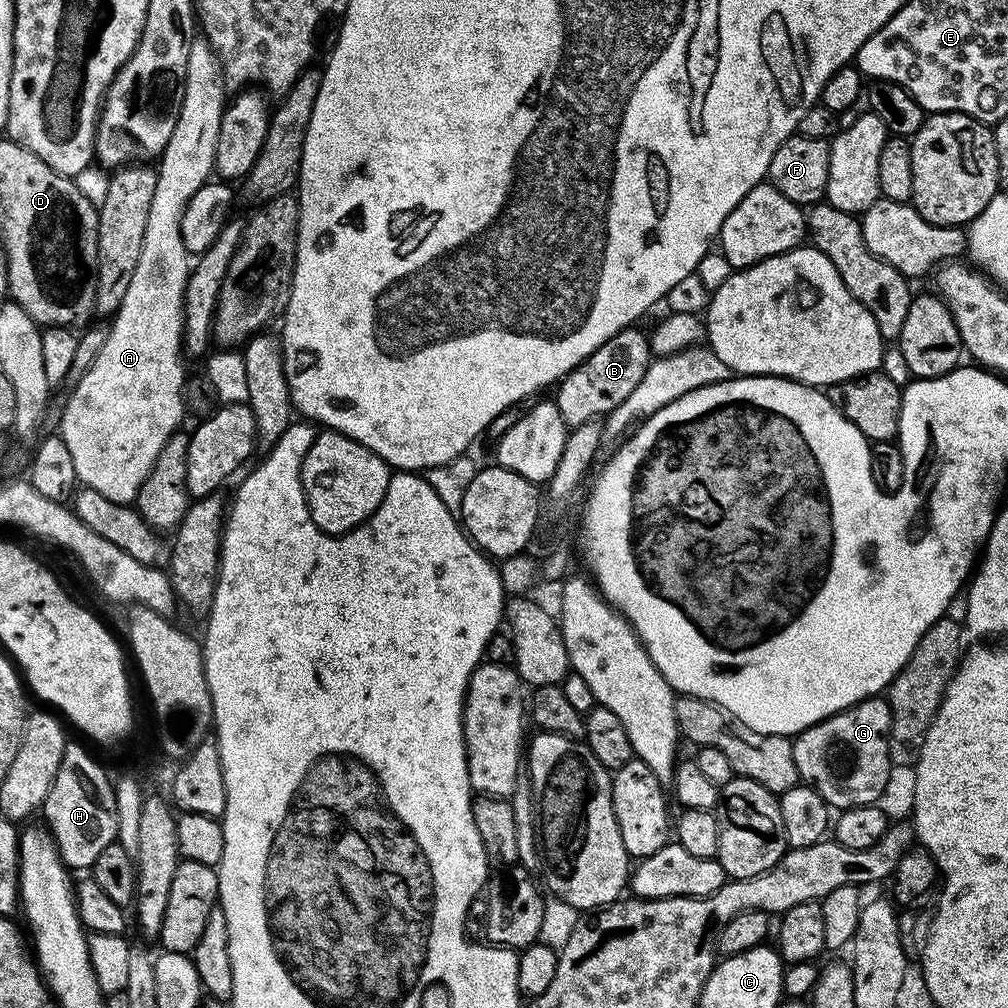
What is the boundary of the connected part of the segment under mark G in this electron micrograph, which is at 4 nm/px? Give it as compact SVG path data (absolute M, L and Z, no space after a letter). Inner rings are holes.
M883 695L859 700L851 708L836 712L814 726L796 733L792 740L794 766L797 777L813 787L820 784L818 794L836 810L857 808L859 804L875 804L888 788L894 765L888 754L888 733L892 731L892 711ZM832 748L844 748L852 756L852 768L844 768L844 780L840 784L824 784L828 780L828 756Z

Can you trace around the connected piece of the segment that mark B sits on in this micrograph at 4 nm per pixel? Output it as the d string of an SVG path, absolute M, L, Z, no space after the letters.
M629 326L623 332L617 332L559 381L554 402L565 424L591 424L597 418L605 417L616 406L622 405L634 393L654 359L649 337L638 329L639 327Z

